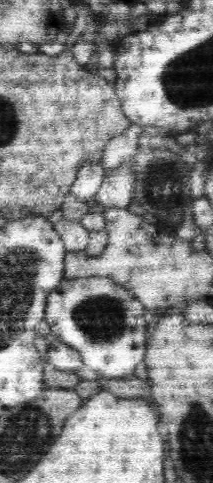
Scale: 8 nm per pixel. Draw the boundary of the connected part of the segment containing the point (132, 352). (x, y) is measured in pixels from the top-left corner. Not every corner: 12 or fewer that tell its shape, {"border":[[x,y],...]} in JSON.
{"border":[[110,278],[62,279],[45,321],[104,378],[134,375],[150,315]]}

